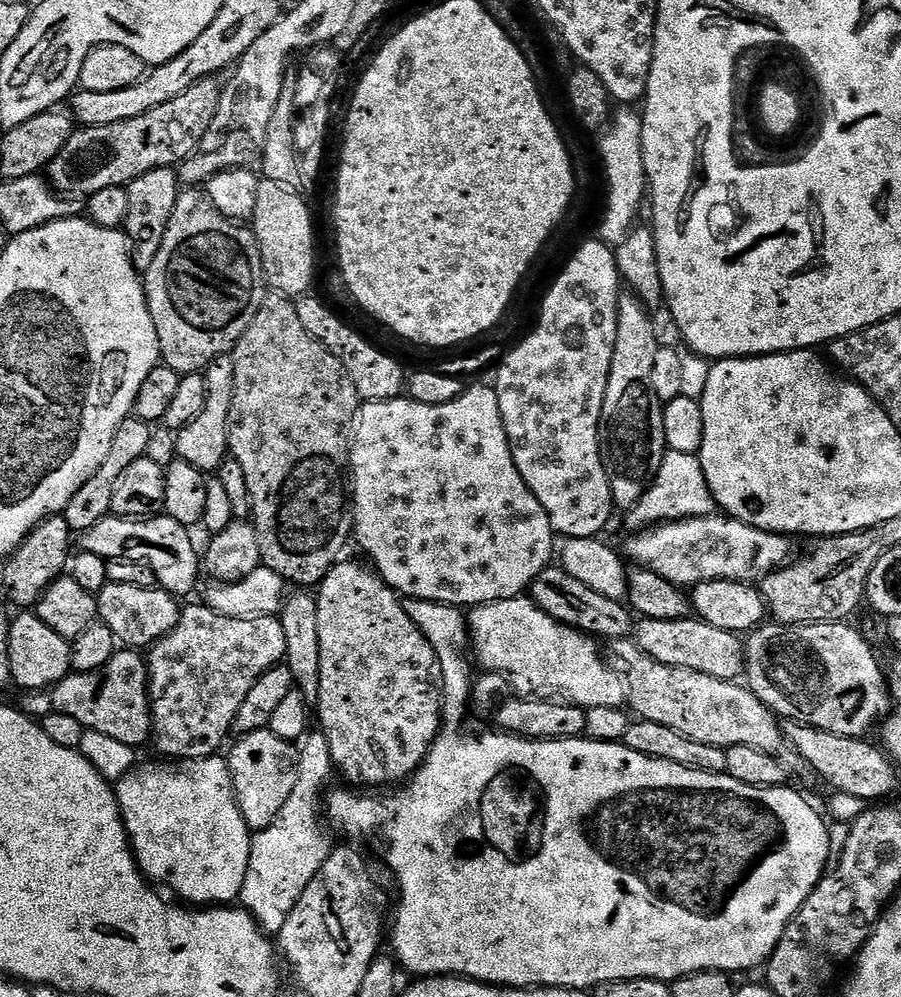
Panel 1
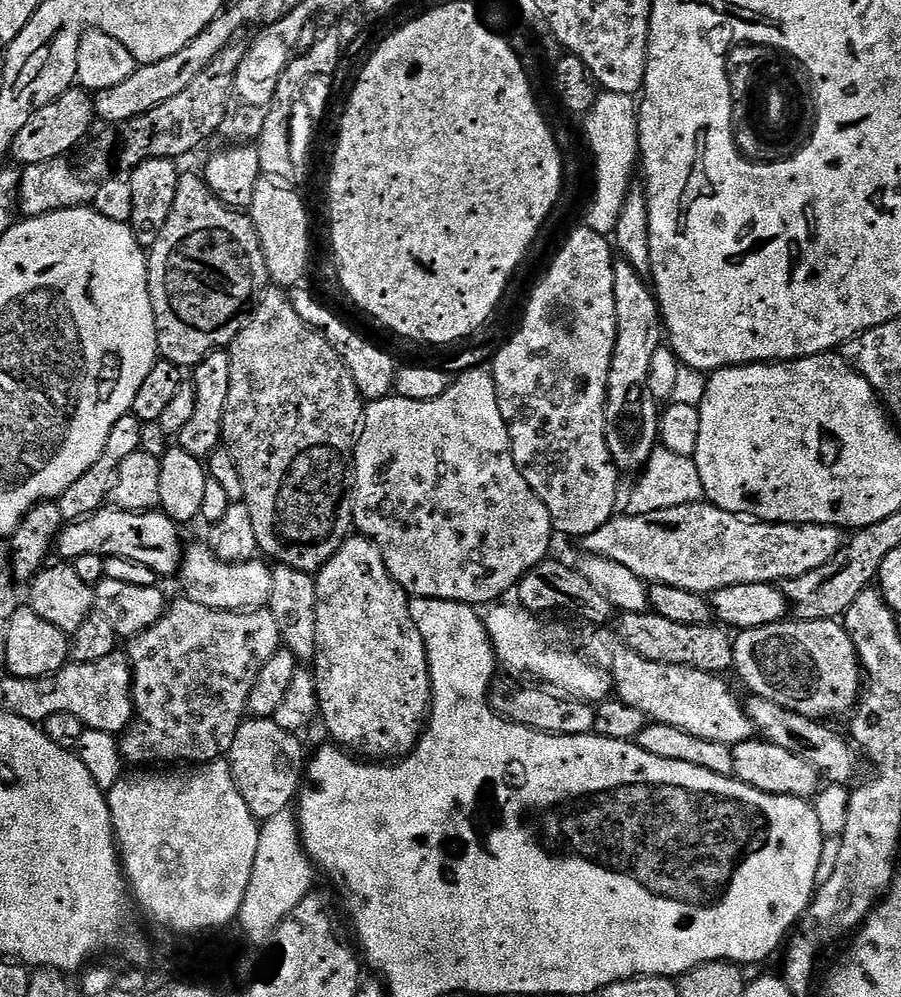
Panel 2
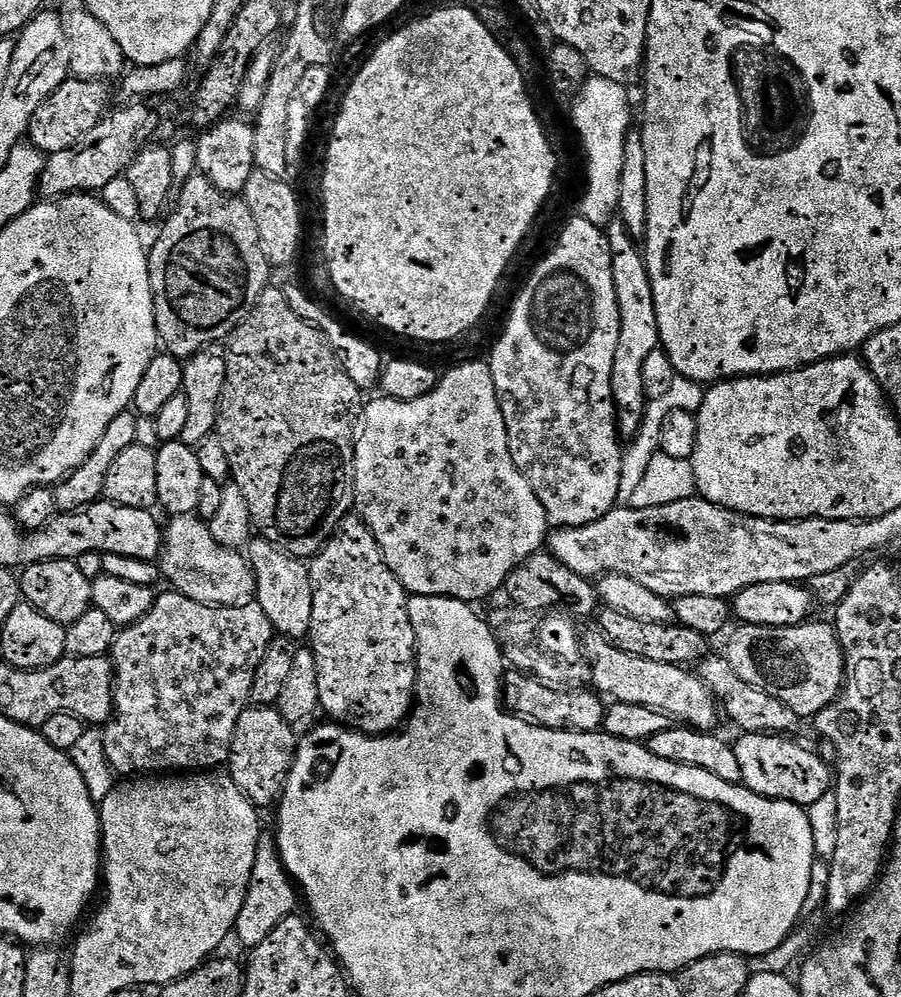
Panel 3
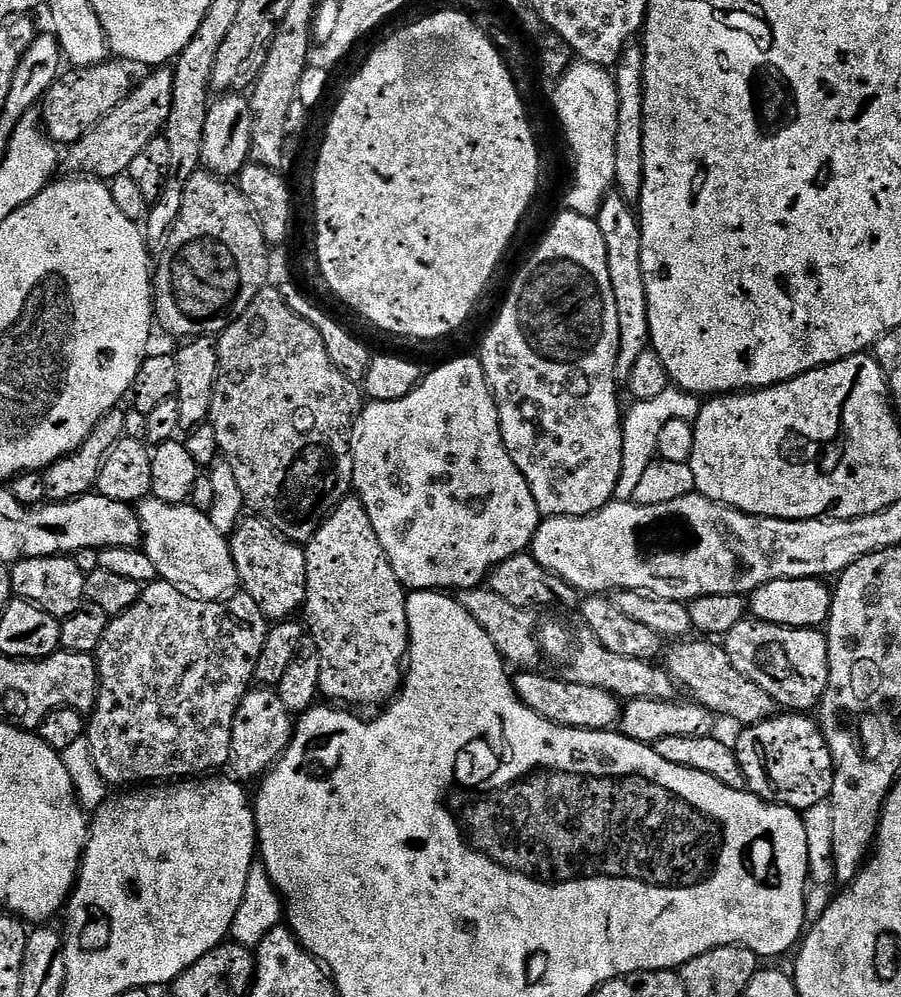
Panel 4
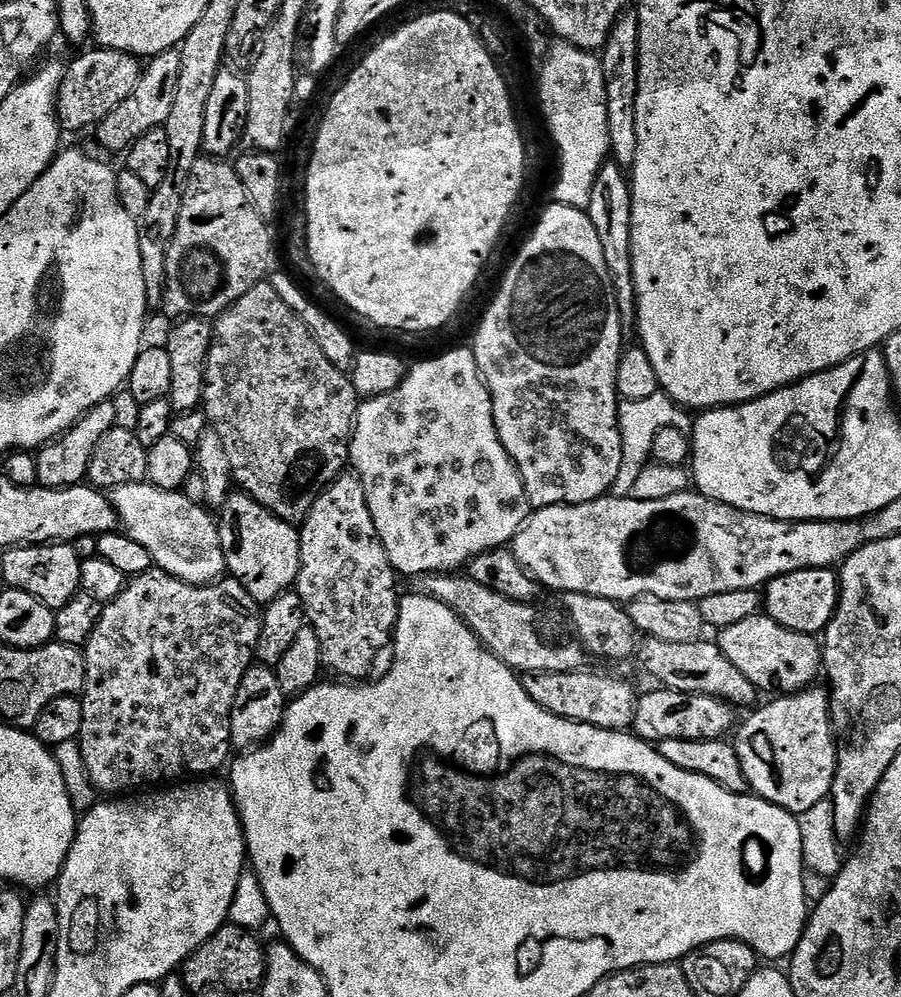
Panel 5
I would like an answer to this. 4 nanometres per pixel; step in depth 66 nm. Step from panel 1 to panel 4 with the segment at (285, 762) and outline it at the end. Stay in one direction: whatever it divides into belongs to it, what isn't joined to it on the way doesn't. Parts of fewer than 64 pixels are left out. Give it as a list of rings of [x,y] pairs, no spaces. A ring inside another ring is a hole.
[[[251,689],[238,706],[230,734],[230,758],[226,768],[231,779],[259,781],[271,772],[280,755],[288,749],[294,731],[293,717],[282,706],[279,695],[273,689]]]

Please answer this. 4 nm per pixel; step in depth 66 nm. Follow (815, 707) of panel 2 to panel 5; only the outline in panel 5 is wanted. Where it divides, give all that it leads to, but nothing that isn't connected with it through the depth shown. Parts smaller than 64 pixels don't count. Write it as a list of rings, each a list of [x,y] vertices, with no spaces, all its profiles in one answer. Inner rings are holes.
[[[757,614],[746,618],[736,625],[723,629],[719,633],[718,643],[722,654],[736,666],[748,679],[753,689],[761,688],[768,694],[795,694],[804,691],[813,683],[812,680],[822,672],[822,648],[815,635],[806,632],[795,632],[769,619],[766,614]]]

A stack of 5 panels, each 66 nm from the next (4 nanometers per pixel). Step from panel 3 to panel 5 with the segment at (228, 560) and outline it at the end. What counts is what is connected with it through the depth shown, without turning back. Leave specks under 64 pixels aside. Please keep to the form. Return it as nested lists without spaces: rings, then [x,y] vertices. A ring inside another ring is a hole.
[[[145,482],[113,489],[110,499],[128,539],[147,550],[159,571],[184,584],[211,586],[226,572],[220,529],[200,504],[201,509],[184,495],[181,491],[162,491]]]

